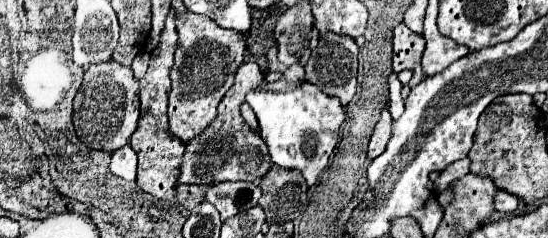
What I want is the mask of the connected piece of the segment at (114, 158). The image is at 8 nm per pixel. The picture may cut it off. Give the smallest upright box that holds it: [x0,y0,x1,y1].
[111,145,137,181]

